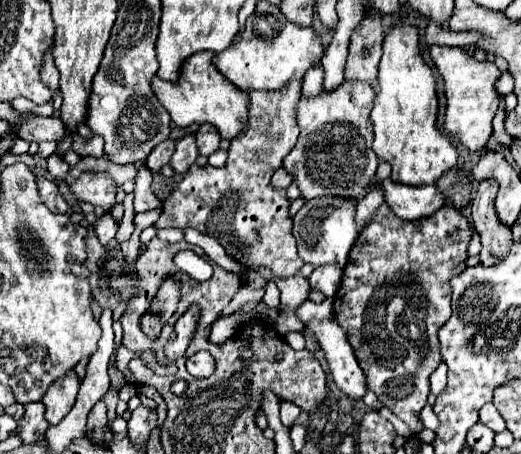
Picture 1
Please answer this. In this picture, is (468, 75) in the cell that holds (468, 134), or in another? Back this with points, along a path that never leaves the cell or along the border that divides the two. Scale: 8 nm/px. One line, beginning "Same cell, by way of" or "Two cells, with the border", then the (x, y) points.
Same cell, by way of (464, 104)

